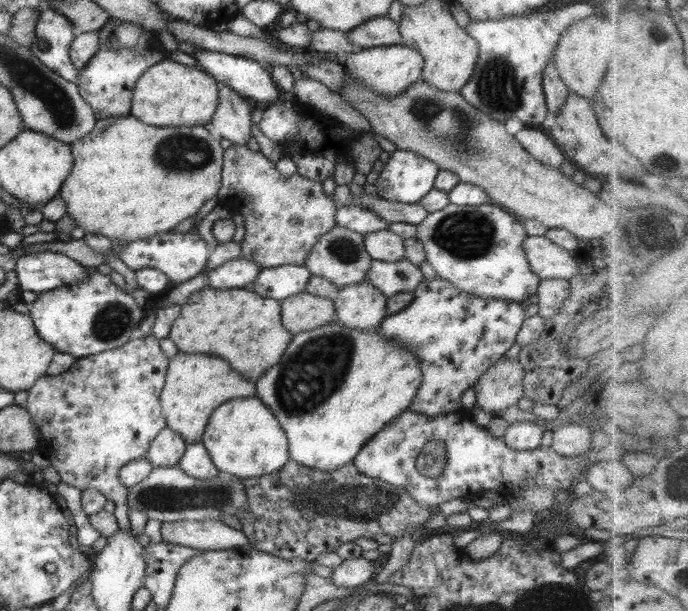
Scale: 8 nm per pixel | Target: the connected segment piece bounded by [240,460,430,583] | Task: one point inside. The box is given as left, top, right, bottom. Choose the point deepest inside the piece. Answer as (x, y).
(297, 512)

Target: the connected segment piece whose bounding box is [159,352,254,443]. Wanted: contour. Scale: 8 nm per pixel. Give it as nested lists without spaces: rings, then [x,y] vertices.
[[[182,352],[169,359],[165,385],[159,394],[167,427],[180,434],[187,443],[201,442],[214,409],[223,402],[246,396],[254,396],[254,384],[232,370],[226,360]]]

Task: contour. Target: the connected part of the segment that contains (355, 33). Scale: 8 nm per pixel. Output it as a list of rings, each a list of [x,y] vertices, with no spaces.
[[[388,16],[372,18],[346,33],[348,40],[362,49],[402,45],[397,22]]]

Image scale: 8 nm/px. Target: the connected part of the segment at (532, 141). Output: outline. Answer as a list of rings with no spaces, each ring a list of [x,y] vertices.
[[[526,126],[520,130],[515,138],[534,159],[545,166],[558,169],[566,159],[552,138],[548,138],[544,132],[531,126]]]

